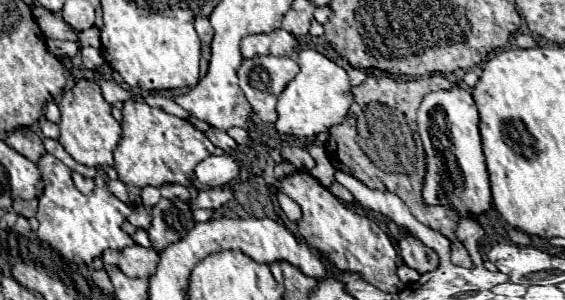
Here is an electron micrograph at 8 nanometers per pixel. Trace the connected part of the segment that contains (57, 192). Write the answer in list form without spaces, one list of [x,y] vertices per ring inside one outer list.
[[[46,153],[40,159],[38,167],[44,181],[44,193],[40,197],[36,213],[36,219],[40,223],[38,237],[42,241],[48,241],[68,261],[84,265],[92,265],[92,261],[100,257],[104,249],[120,251],[124,247],[134,245],[132,237],[122,231],[122,223],[132,213],[132,207],[128,203],[122,203],[110,193],[108,175],[104,171],[100,171],[100,175],[96,177],[96,189],[90,195],[84,195],[74,187],[70,169],[56,157]]]

